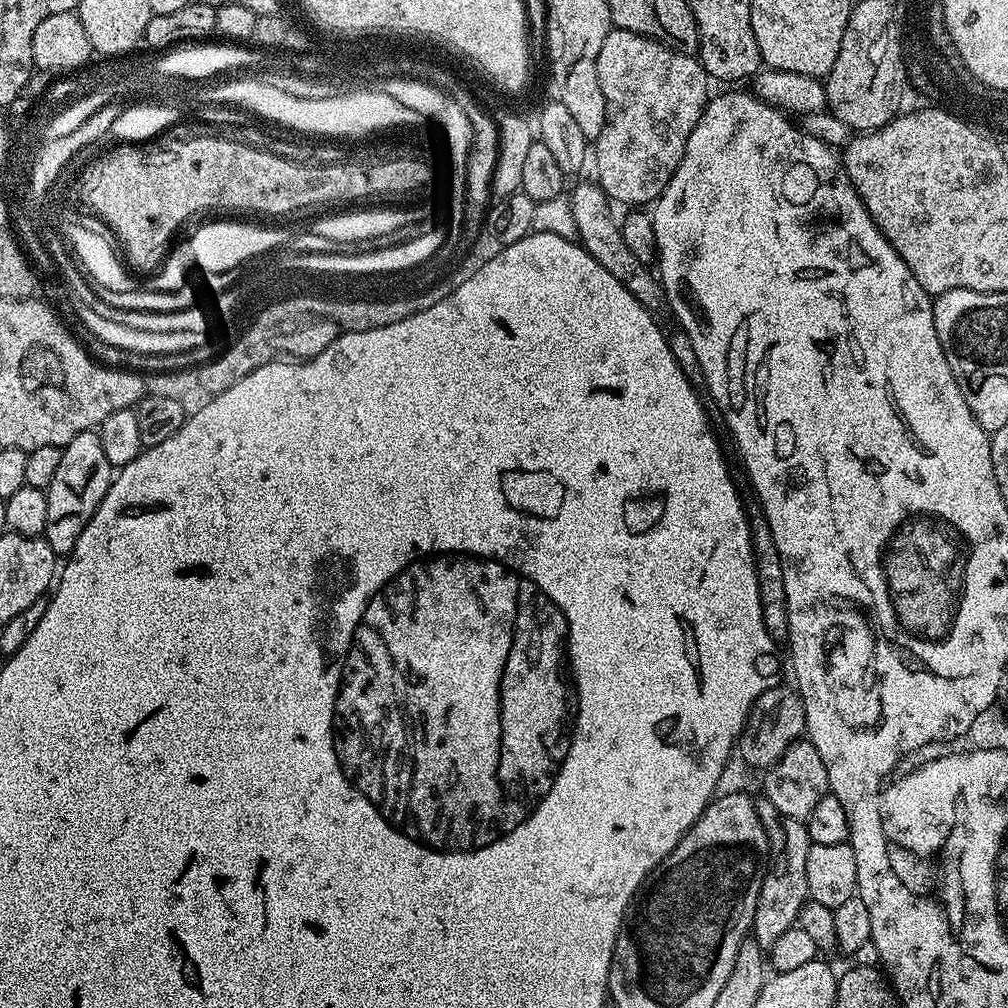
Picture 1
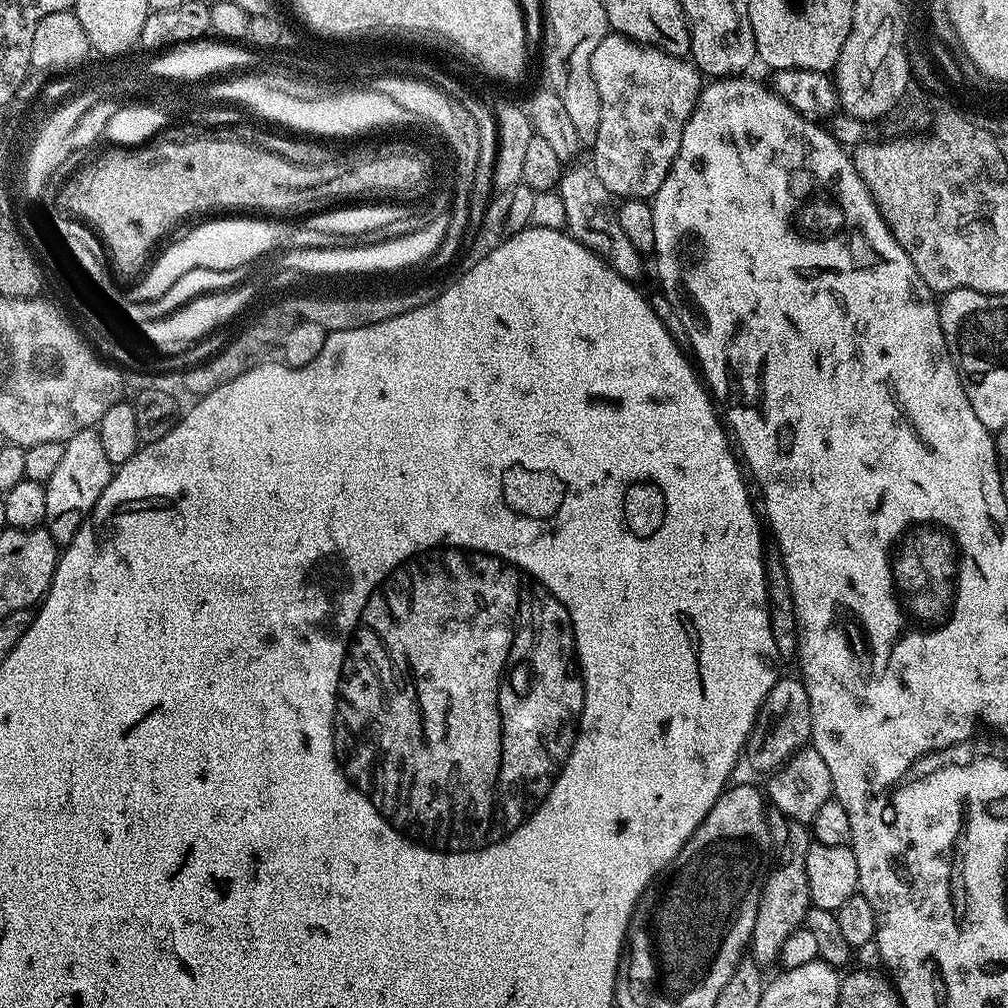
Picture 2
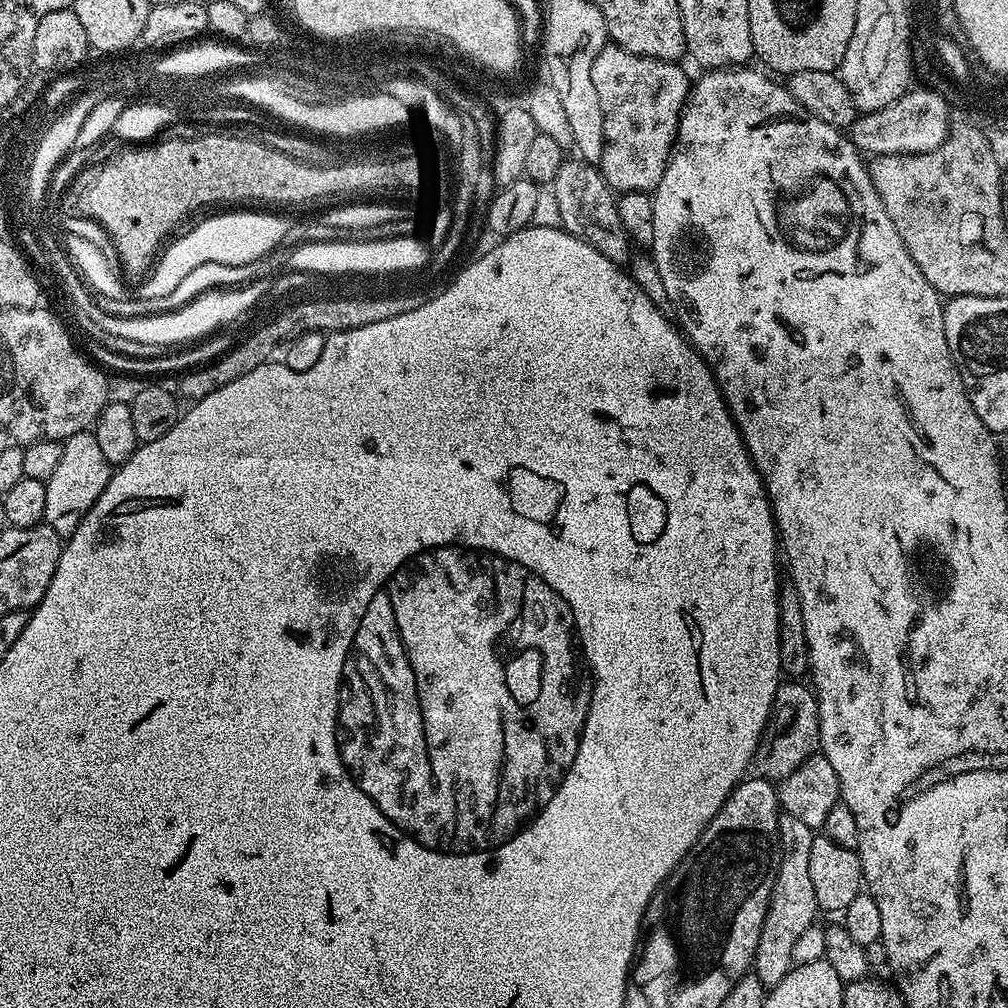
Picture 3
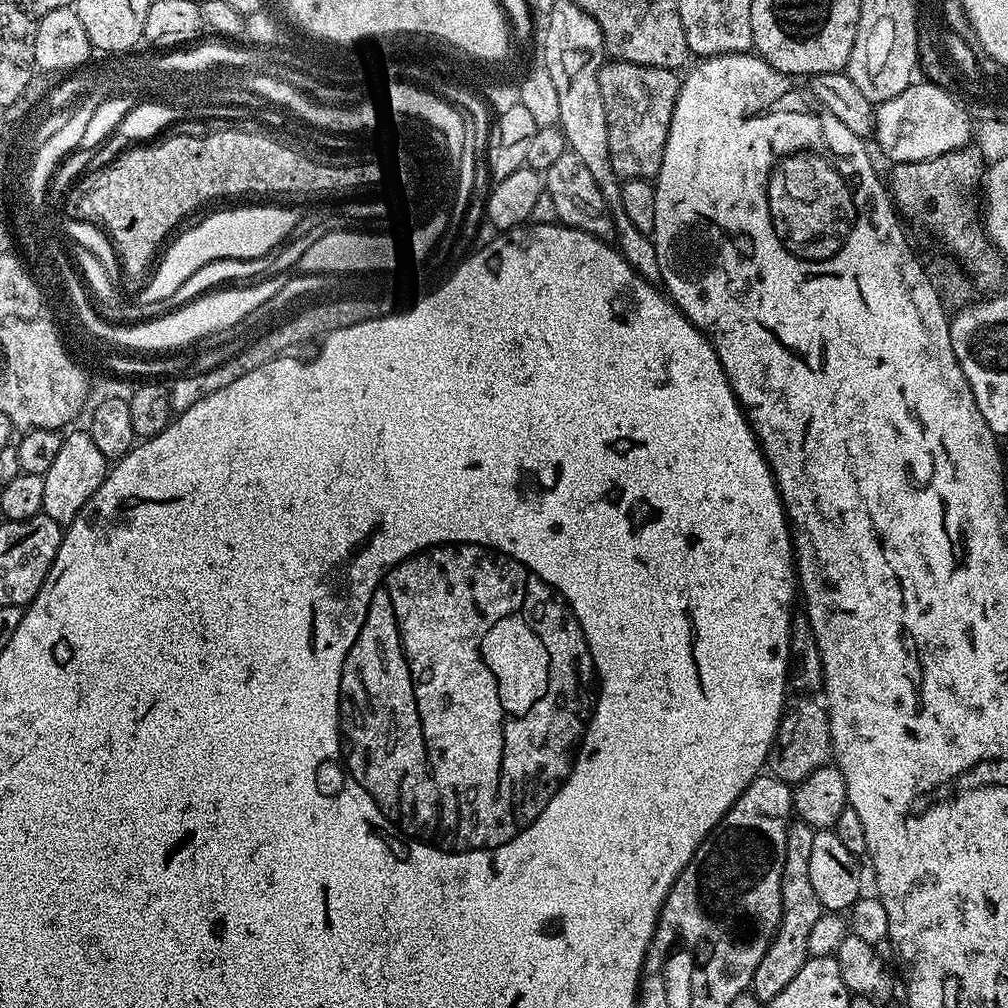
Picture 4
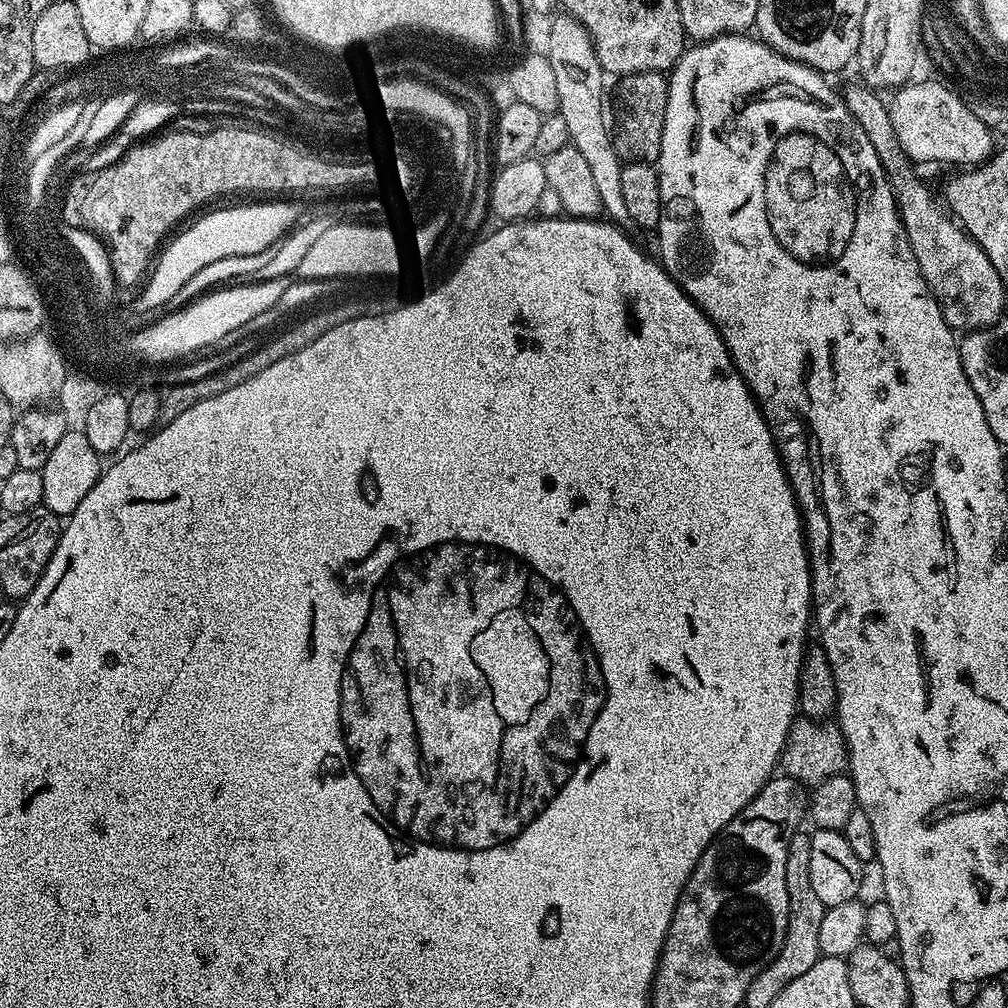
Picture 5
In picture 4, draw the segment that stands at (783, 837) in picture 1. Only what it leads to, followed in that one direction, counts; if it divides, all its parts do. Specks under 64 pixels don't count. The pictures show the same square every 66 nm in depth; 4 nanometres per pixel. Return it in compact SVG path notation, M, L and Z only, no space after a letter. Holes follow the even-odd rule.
M796 818L788 824L786 862L782 866L782 918L762 962L758 962L758 970L754 970L750 989L752 995L761 1002L773 1000L782 994L782 990L786 990L786 985L794 979L794 974L798 974L798 970L802 970L802 966L810 959L810 930L814 922L818 922L822 911L818 894L814 894L814 886L810 883L810 849L813 843L814 830L805 820Z

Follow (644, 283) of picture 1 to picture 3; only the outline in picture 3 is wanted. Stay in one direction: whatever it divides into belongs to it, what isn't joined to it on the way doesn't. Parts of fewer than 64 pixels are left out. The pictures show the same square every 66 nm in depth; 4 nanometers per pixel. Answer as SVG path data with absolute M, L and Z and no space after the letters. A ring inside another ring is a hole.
M579 158L565 159L552 179L550 191L557 199L558 214L561 215L559 227L574 238L585 240L594 250L606 254L618 265L623 265L630 255L630 237L626 226L622 226L622 218L618 218L617 197L609 188L599 167Z

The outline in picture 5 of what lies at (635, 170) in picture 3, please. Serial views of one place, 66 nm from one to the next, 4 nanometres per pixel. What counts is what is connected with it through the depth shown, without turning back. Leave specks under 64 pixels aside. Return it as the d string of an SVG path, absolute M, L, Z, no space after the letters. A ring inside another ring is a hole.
M635 72L619 77L616 88L616 120L614 116L614 139L616 153L621 161L633 164L652 164L659 161L662 150L662 130L666 122L666 102L668 101L668 76L662 72Z

